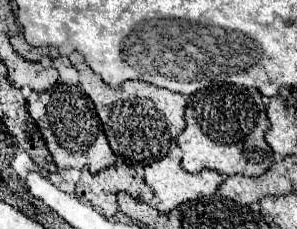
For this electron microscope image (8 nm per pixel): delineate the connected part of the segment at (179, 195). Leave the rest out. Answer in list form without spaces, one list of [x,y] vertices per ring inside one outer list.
[[[179,155],[163,157],[145,167],[145,183],[153,189],[157,197],[157,211],[169,213],[181,203],[211,197],[217,187],[223,183],[223,175],[217,171],[203,169],[201,173],[193,175],[181,169]]]

